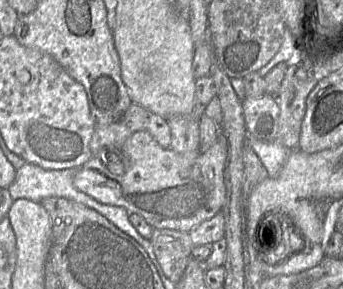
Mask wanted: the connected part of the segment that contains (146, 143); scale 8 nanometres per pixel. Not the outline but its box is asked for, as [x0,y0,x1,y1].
[73,131,227,233]

